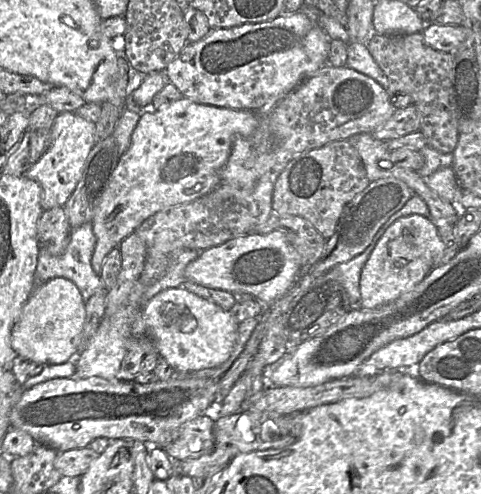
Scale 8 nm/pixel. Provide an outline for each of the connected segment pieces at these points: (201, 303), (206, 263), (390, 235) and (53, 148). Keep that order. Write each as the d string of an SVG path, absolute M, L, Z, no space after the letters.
M181 286L155 295L144 307L145 334L152 340L161 359L179 374L190 374L220 366L231 355L237 340L239 323L232 314Z
M273 230L242 235L202 251L197 259L186 266L185 279L231 293L250 293L263 304L265 312L289 292L302 270L300 254L282 232Z
M412 214L397 219L385 230L362 269L361 299L357 307L371 310L395 301L441 264L444 250L437 226L431 218Z
M75 112L59 113L50 129L50 142L39 160L26 172L26 177L36 181L42 189L43 211L63 208L73 194L88 155L96 142L96 123L80 117Z

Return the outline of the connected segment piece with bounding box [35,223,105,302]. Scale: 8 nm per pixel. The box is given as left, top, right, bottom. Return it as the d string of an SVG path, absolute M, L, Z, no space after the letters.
M91 223L72 230L69 244L62 255L52 256L44 250L39 251L36 280L68 279L78 287L86 302L96 292L105 290L100 276L91 265L95 245Z

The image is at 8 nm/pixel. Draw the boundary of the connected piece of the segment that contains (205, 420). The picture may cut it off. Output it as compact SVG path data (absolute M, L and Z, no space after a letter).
M203 414L182 424L173 434L173 440L163 449L174 464L200 458L215 449L214 419Z

